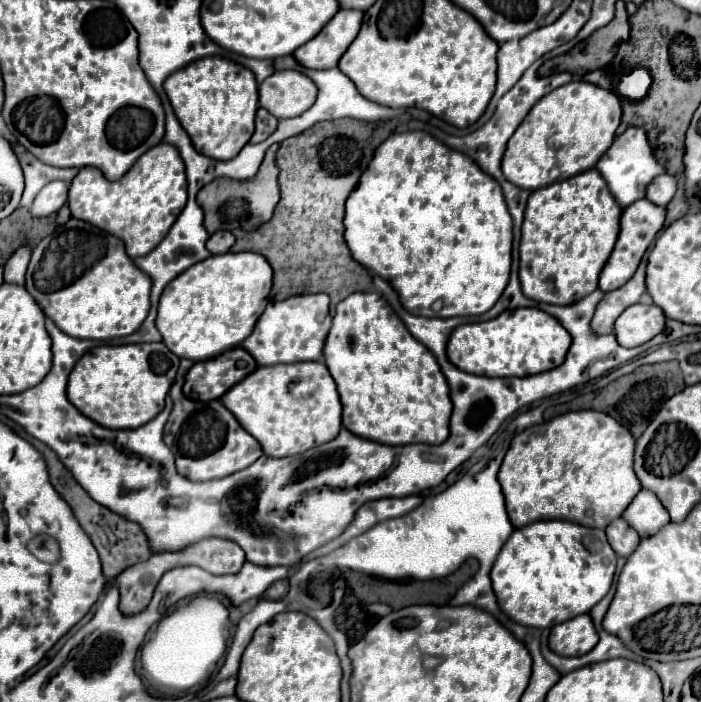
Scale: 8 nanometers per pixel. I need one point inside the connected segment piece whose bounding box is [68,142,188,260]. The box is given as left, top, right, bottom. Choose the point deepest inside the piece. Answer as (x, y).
(139, 209)

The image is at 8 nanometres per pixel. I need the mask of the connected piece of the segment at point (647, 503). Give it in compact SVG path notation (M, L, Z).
M640 490L632 504L626 508L622 518L638 532L640 538L654 536L662 526L670 522L670 514L658 500L658 496L648 490Z

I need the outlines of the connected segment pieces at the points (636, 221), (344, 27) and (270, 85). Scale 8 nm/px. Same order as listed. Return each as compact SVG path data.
M642 198L642 200L636 200L634 204L630 204L624 212L622 212L622 218L620 218L620 236L618 236L618 242L612 250L612 256L608 258L604 270L600 272L600 284L598 288L602 292L612 292L620 286L624 286L636 272L646 248L654 242L654 238L658 236L658 232L662 230L664 226L664 218L666 218L666 208L662 206L656 206L656 204L650 204L650 200Z
M338 10L334 18L318 32L318 36L314 36L308 44L302 44L292 56L298 64L310 70L334 68L350 42L356 38L362 16L362 12Z
M282 70L268 76L258 88L258 102L278 120L296 118L316 100L316 84L296 70Z

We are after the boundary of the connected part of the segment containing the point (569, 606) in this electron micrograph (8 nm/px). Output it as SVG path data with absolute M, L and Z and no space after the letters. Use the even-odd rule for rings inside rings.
M540 520L518 528L502 546L490 572L492 588L500 610L522 626L550 628L574 616L588 614L610 590L616 570L616 554L610 548L604 530L590 530L566 520Z

